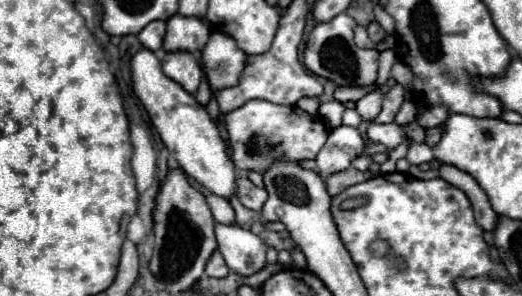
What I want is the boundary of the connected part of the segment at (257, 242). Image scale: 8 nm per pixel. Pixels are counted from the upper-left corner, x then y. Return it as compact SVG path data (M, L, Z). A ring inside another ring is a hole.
M237 224L215 226L219 252L225 264L239 276L251 276L265 266L265 244L259 236Z

